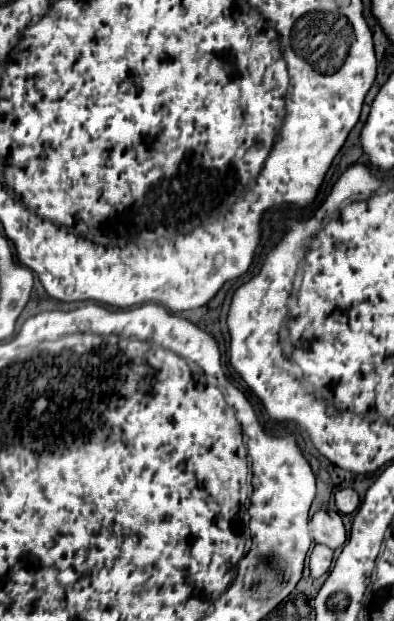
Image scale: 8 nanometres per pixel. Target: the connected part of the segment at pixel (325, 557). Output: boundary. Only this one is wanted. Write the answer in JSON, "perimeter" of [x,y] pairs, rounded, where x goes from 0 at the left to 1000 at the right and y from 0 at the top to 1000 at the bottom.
{"perimeter":[[[802,876],[787,892],[787,928],[812,931],[822,921],[832,921],[832,915],[843,908],[843,895],[848,895],[848,889],[838,882]]]}

